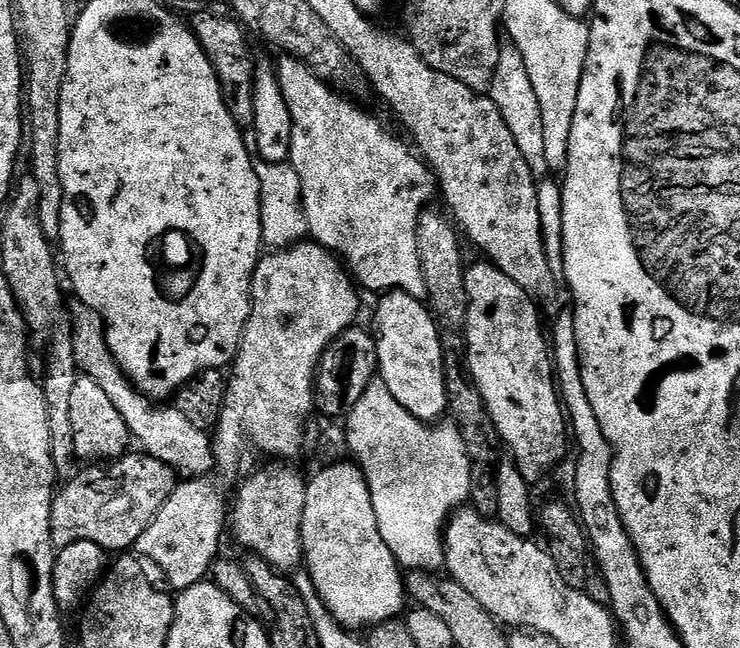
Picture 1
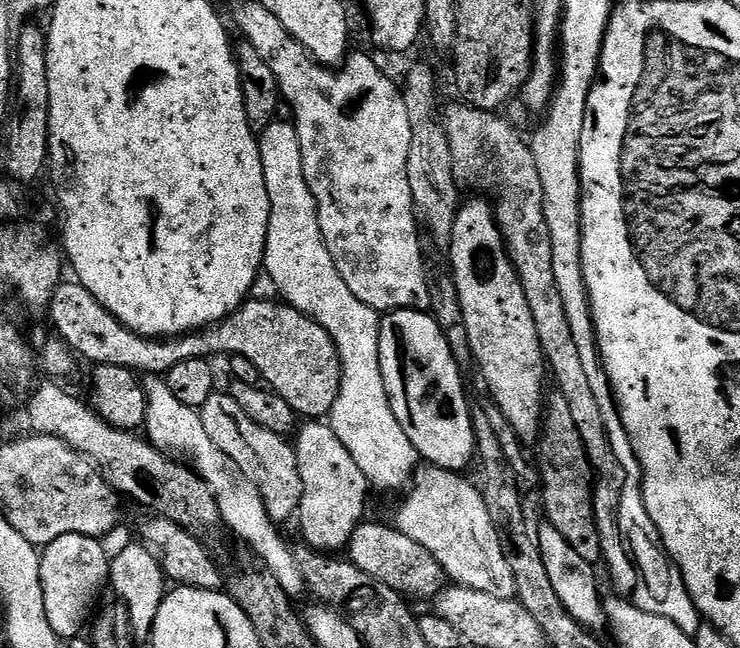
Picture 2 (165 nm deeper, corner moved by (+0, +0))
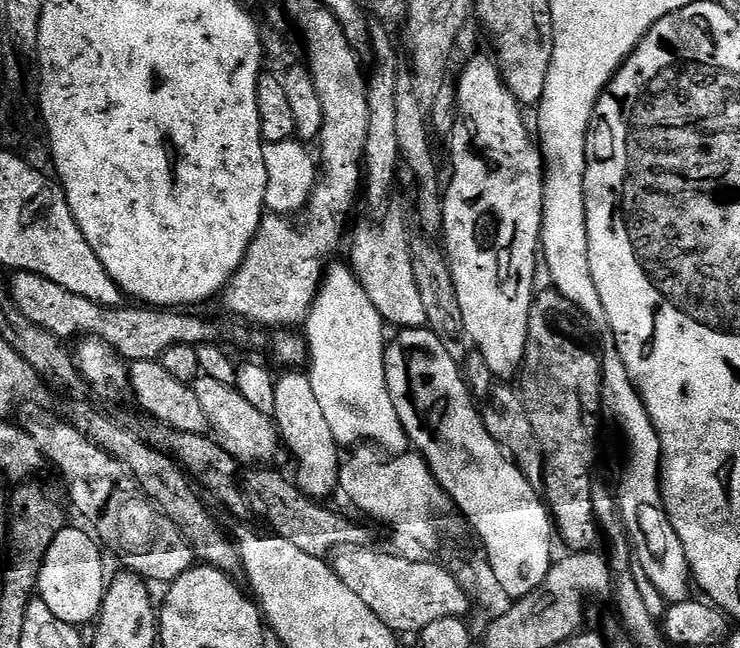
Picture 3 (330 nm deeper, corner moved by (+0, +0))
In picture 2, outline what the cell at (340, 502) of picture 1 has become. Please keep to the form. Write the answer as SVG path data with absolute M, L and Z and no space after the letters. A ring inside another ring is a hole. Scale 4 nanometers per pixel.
M308 422L295 433L294 447L298 474L302 474L304 493L298 513L303 543L320 552L336 554L347 549L356 527L365 519L364 503L368 500L368 479L350 458L350 450L338 442L334 430L324 422Z

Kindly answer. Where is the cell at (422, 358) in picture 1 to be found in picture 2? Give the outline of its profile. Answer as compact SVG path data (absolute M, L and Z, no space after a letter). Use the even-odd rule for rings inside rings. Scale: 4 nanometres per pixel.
M414 308L387 313L380 322L380 365L394 418L406 430L417 457L438 468L463 473L477 455L470 398L464 393L462 369L454 362L436 319Z

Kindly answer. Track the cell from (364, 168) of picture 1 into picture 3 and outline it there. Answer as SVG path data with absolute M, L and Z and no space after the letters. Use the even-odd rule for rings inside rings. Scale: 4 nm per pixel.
M392 210L379 223L369 223L360 224L356 229L355 227L351 229L352 273L358 278L362 290L370 294L370 302L374 302L385 325L392 327L393 324L393 329L396 330L425 327L427 318L421 295L418 294L418 286L415 285L407 222L396 213L396 210Z

